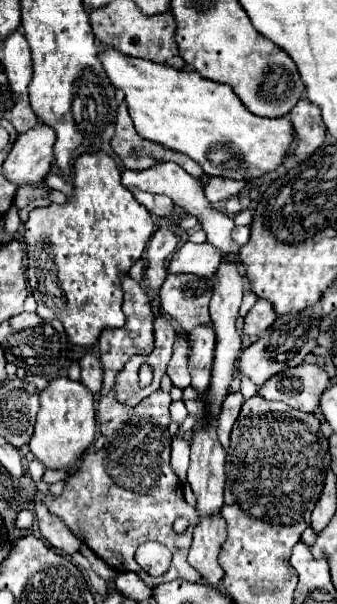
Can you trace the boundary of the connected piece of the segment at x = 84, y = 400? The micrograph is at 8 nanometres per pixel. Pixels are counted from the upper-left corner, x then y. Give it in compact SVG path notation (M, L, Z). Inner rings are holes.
M55 378L41 392L41 410L37 414L35 432L29 442L33 456L49 470L65 470L67 474L73 474L83 452L95 442L95 434L97 420L93 394L81 382L73 382L69 378Z

